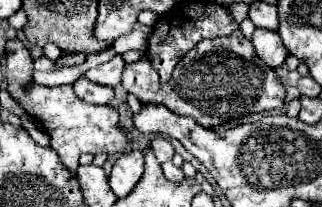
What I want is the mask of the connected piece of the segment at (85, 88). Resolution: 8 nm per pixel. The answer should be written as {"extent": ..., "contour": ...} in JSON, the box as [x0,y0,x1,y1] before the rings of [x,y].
{"extent":[74,77,114,105],"contour":[[[80,77],[74,83],[74,91],[84,101],[96,103],[96,105],[104,105],[104,103],[110,103],[114,99],[114,89],[108,89],[106,85],[96,85],[94,81],[88,81],[86,77]]]}

